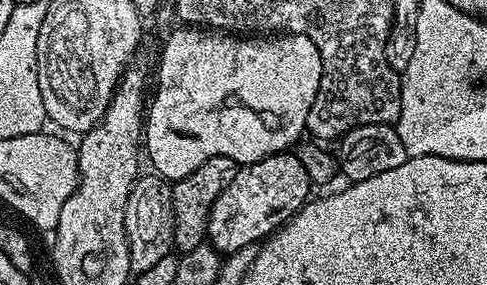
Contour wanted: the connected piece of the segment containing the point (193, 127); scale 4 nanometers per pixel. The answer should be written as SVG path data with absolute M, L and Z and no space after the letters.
M187 24L175 30L159 60L159 87L145 114L145 158L161 178L178 180L197 172L213 156L229 156L237 164L256 162L290 151L304 137L309 108L323 75L321 52L304 34L236 36Z

